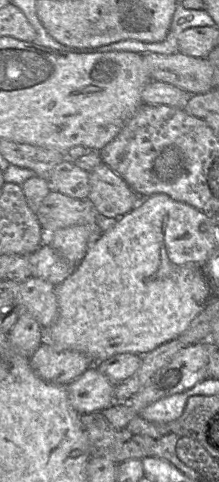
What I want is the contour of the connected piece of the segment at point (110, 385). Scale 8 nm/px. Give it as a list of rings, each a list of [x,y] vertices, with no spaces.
[[[94,365],[67,385],[70,403],[80,415],[111,406],[115,403],[114,391],[115,384]]]

